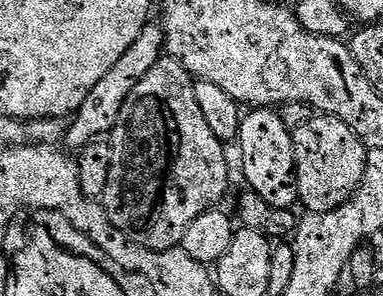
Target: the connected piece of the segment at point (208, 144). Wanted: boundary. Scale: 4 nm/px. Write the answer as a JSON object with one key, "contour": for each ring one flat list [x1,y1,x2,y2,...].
{"contour":[[169,55,159,56,158,62,130,88,130,94,124,99,124,103,118,112,118,118,114,120,114,128,108,134,108,140,110,140,110,145,108,144,110,155,108,183,104,187,100,198,100,204,106,212,106,218,110,220,112,227,120,230,133,245,139,245,145,249,179,248,188,223,192,223,192,219,196,219,201,213,207,212,213,206,210,204,221,195,222,184,226,181,226,157,222,154,223,142,219,141,217,135,212,131,212,127,208,127,208,123,204,123,204,117,200,115,200,109,196,107,192,90,192,78,179,61,175,61]]}

